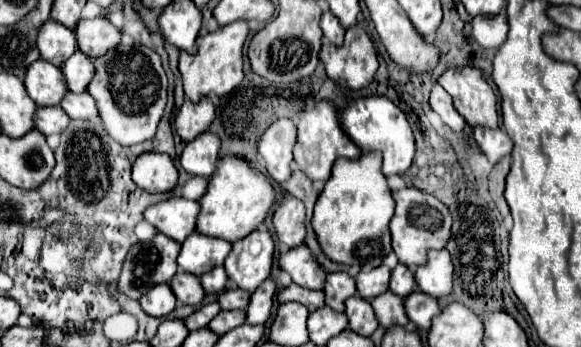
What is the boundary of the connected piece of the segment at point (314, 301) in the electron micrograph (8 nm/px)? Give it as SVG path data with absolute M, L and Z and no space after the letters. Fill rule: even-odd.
M291 284L287 288L283 288L279 292L279 302L301 302L309 308L309 312L325 306L325 294L323 292L317 292L317 290L309 290L309 288L303 288L303 286L297 286L297 284Z

